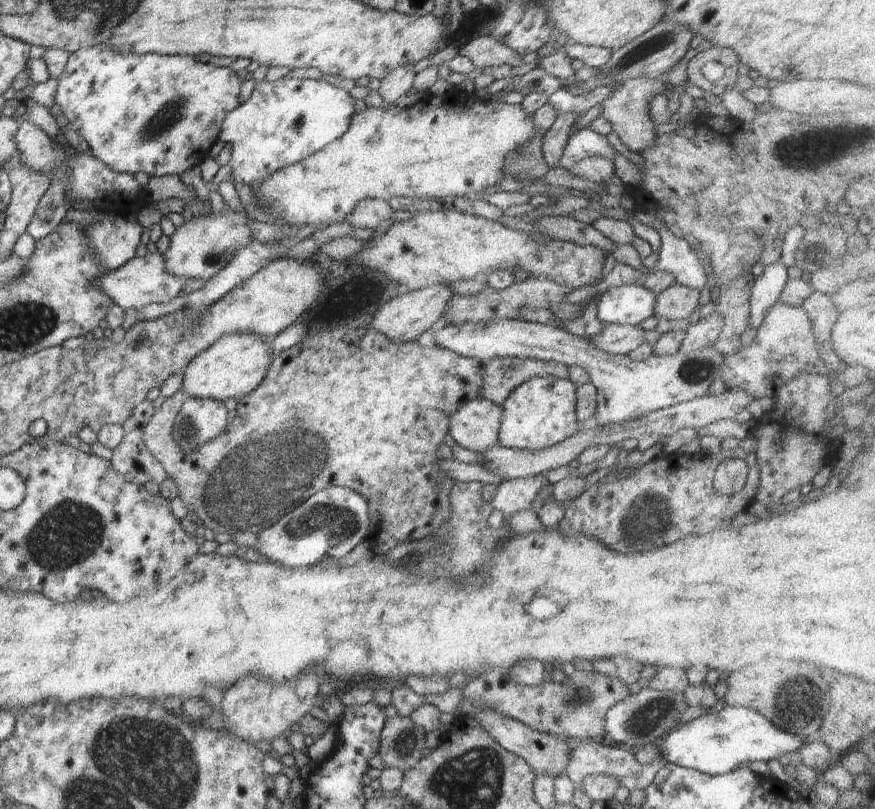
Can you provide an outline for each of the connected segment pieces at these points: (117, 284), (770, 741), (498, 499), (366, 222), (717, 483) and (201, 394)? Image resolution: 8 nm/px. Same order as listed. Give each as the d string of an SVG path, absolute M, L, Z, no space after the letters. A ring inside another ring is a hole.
M146 252L134 257L117 269L106 271L97 278L97 285L114 301L120 310L141 309L146 304L170 302L172 298L182 296L186 277L170 274L166 268L165 256L162 253Z
M727 706L719 713L701 715L693 721L680 724L657 744L660 755L667 762L714 776L726 774L740 766L748 766L754 760L768 762L779 759L788 752L798 751L808 742L802 735L783 731L754 709Z
M544 474L500 482L490 504L509 517L516 512L530 509L540 490L550 483Z
M370 197L357 202L345 216L344 221L350 222L352 227L375 229L386 220L393 220L394 223L397 223L412 217L413 214L408 211L394 210L388 201Z
M728 458L715 470L714 488L719 495L729 497L739 493L746 484L749 466L742 458Z
M258 333L222 335L208 349L200 351L184 368L183 388L188 397L222 402L241 397L258 388L270 368L270 341Z

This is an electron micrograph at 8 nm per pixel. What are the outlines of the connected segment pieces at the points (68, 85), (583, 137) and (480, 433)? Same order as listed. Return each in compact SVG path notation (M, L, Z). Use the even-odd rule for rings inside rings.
M105 44L91 46L87 49L78 49L73 53L69 53L68 64L57 81L55 104L61 109L71 127L78 132L78 136L86 141L90 152L114 172L129 175L144 173L149 177L169 177L172 175L180 177L188 168L200 165L204 158L209 156L212 146L219 140L219 132L227 113L240 106L242 102L240 100L240 87L244 83L244 80L238 77L237 73L232 71L230 67L220 67L214 65L214 63L201 62L191 56L118 53L111 51Z
M588 126L580 129L575 136L567 140L567 144L558 160L558 166L567 170L575 162L592 157L600 157L614 164L616 154L617 150L612 147L608 139Z
M482 397L475 398L449 418L450 436L466 450L487 451L499 444L502 413L497 404Z

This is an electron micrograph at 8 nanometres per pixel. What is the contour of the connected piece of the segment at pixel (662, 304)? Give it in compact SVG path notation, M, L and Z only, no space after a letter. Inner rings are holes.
M674 283L657 294L654 316L670 320L688 318L694 311L699 310L704 302L700 299L700 291Z

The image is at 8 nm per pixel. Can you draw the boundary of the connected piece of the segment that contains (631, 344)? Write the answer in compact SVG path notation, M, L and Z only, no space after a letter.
M608 325L601 334L588 340L607 353L628 355L631 350L646 342L644 332L639 325Z

